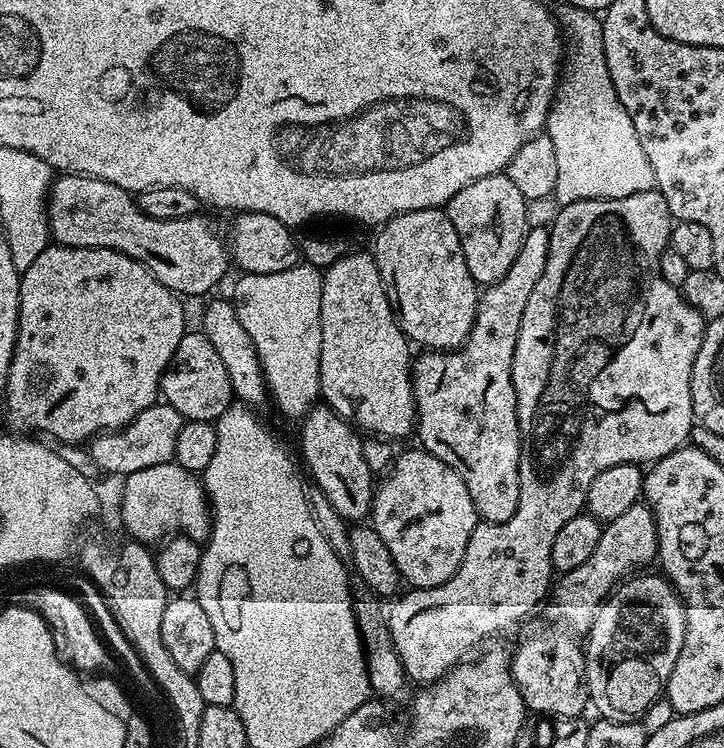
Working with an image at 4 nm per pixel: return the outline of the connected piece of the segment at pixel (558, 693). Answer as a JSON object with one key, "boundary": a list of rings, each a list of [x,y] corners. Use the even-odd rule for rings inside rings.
{"boundary":[[[540,628],[532,632],[511,653],[512,677],[529,713],[541,712],[551,718],[576,718],[589,703],[584,682],[584,648],[571,631]],[[569,632],[569,633],[568,633]],[[572,636],[573,637],[572,637]]]}

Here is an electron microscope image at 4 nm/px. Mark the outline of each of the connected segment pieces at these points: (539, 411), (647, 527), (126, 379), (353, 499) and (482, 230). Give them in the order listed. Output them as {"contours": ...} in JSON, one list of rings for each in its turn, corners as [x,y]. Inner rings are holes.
{"contours":[[[[658,191],[639,192],[638,194],[630,194],[626,198],[614,198],[613,200],[579,200],[573,204],[563,205],[559,209],[560,213],[556,216],[556,221],[550,224],[548,237],[550,238],[550,250],[546,258],[546,270],[542,270],[542,278],[538,278],[538,286],[534,286],[534,290],[530,294],[530,302],[526,302],[526,310],[522,310],[522,326],[518,330],[518,342],[514,346],[514,362],[512,363],[512,381],[514,382],[514,394],[516,395],[516,409],[518,410],[518,430],[520,431],[520,439],[525,445],[532,447],[532,452],[536,456],[521,455],[520,458],[520,489],[518,490],[518,510],[514,510],[514,518],[510,518],[501,524],[490,524],[487,522],[477,523],[475,530],[470,534],[470,542],[466,546],[466,554],[462,558],[462,562],[458,566],[458,570],[446,582],[442,582],[442,586],[437,588],[412,588],[405,591],[399,598],[391,601],[390,607],[387,609],[388,629],[392,635],[392,641],[396,647],[396,653],[402,663],[404,663],[404,671],[408,673],[409,681],[415,682],[417,685],[429,686],[441,680],[447,672],[452,671],[457,664],[461,663],[469,654],[475,653],[483,640],[488,640],[491,636],[496,636],[499,632],[504,632],[507,628],[515,626],[519,620],[524,620],[540,603],[544,600],[544,595],[549,595],[550,589],[554,584],[554,569],[552,559],[550,558],[550,550],[554,546],[554,538],[558,538],[558,530],[562,530],[562,526],[566,526],[566,522],[570,522],[570,518],[581,515],[585,511],[588,502],[588,491],[590,490],[590,482],[594,482],[594,478],[598,478],[598,474],[602,474],[602,470],[610,470],[610,466],[618,466],[619,464],[639,464],[641,466],[651,465],[653,462],[662,459],[666,454],[670,454],[676,448],[685,447],[686,441],[691,437],[694,427],[694,417],[692,415],[692,371],[694,370],[694,358],[698,358],[698,350],[704,341],[704,330],[706,321],[701,316],[698,310],[685,302],[681,289],[670,286],[670,282],[666,282],[666,278],[662,278],[662,270],[660,269],[660,259],[664,253],[664,249],[669,247],[672,238],[672,225],[674,217],[670,206],[666,206],[666,198],[662,198],[662,194]]],[[[637,502],[630,506],[618,518],[607,521],[601,527],[598,546],[594,546],[594,554],[582,562],[582,566],[574,566],[574,570],[563,573],[555,581],[556,608],[564,620],[573,624],[577,633],[587,633],[594,622],[594,614],[599,610],[601,602],[612,593],[613,588],[625,578],[633,575],[643,564],[657,559],[658,534],[656,519],[647,503]]],[[[49,246],[30,262],[30,266],[20,277],[20,309],[18,310],[18,334],[16,335],[16,349],[10,362],[8,371],[8,389],[3,392],[2,400],[8,403],[8,420],[13,429],[37,428],[64,444],[80,444],[91,441],[92,437],[101,432],[114,432],[117,428],[125,428],[142,410],[146,410],[157,403],[161,395],[160,379],[168,368],[170,358],[174,358],[174,350],[178,350],[178,342],[182,342],[186,325],[184,325],[184,308],[181,297],[170,291],[146,267],[121,252],[106,250],[105,248],[66,248],[63,246]]],[[[313,406],[299,421],[300,452],[308,467],[311,483],[317,484],[326,494],[330,506],[346,522],[360,522],[372,511],[374,473],[362,456],[362,436],[348,421],[327,406]]],[[[504,172],[478,178],[470,182],[470,186],[462,186],[462,190],[448,200],[448,217],[454,230],[458,230],[458,242],[462,242],[466,266],[477,285],[496,284],[508,273],[510,266],[514,266],[514,258],[518,258],[518,250],[522,250],[530,227],[528,208],[529,201]]]]}

